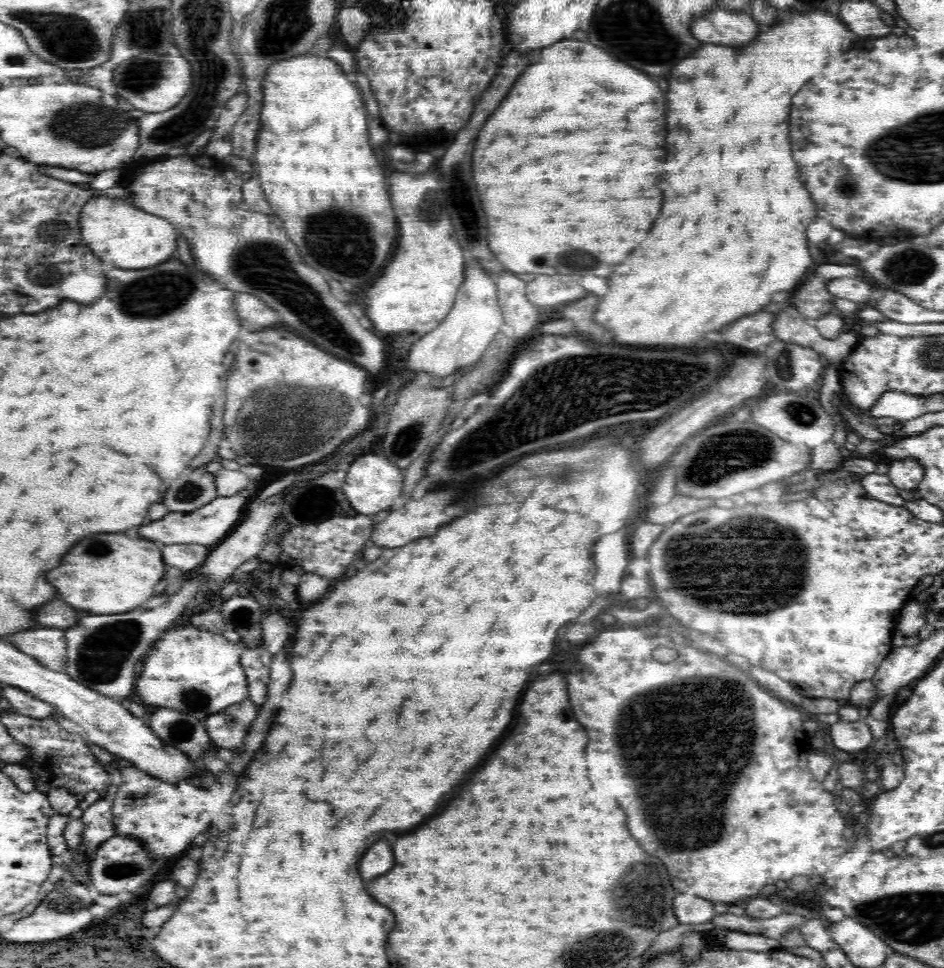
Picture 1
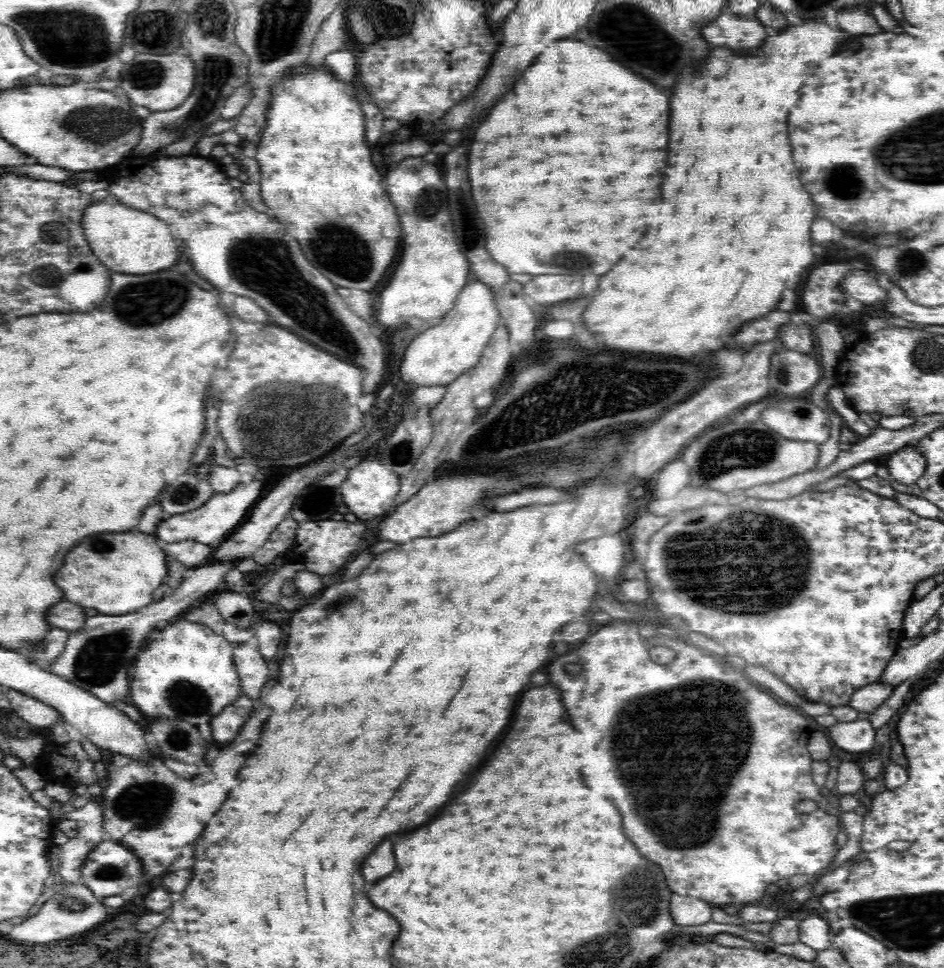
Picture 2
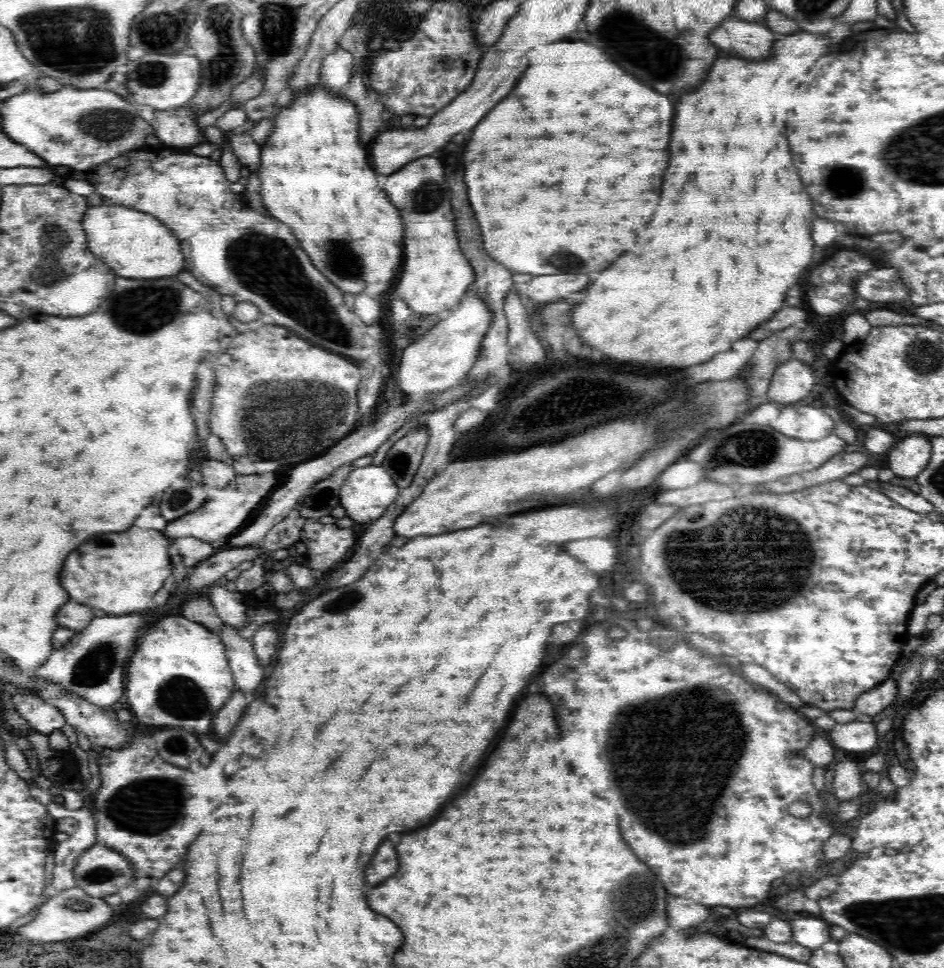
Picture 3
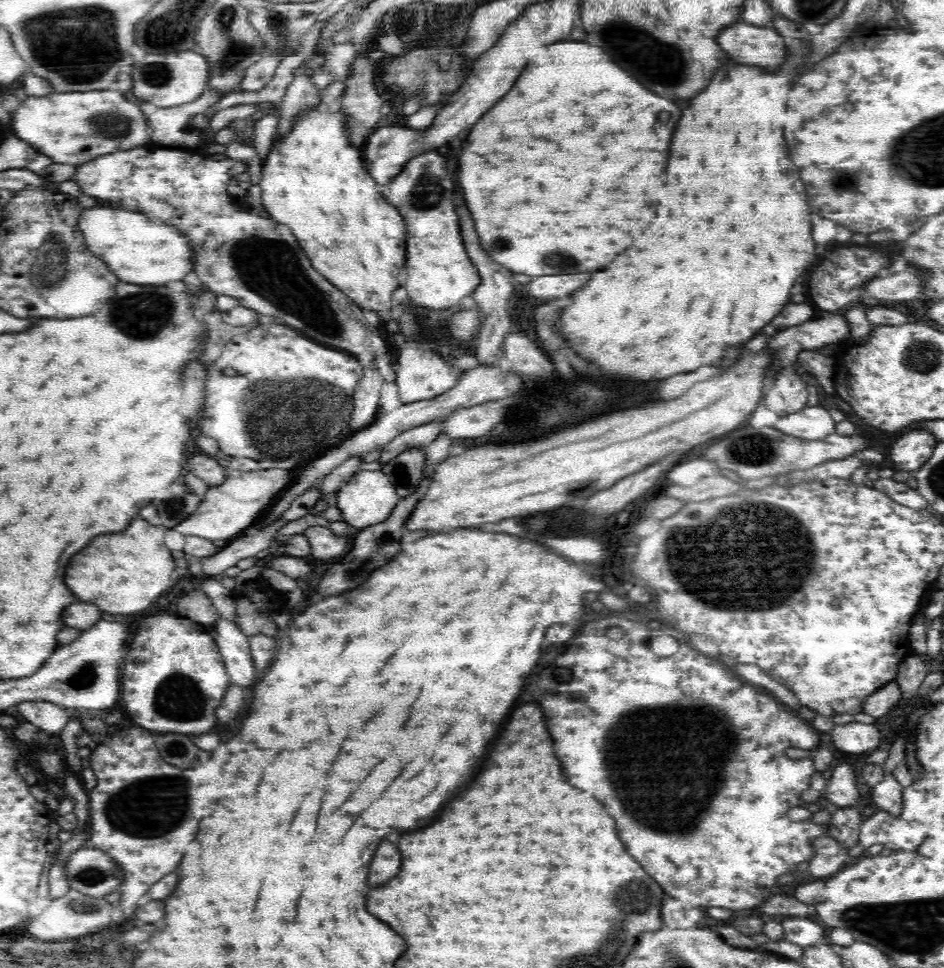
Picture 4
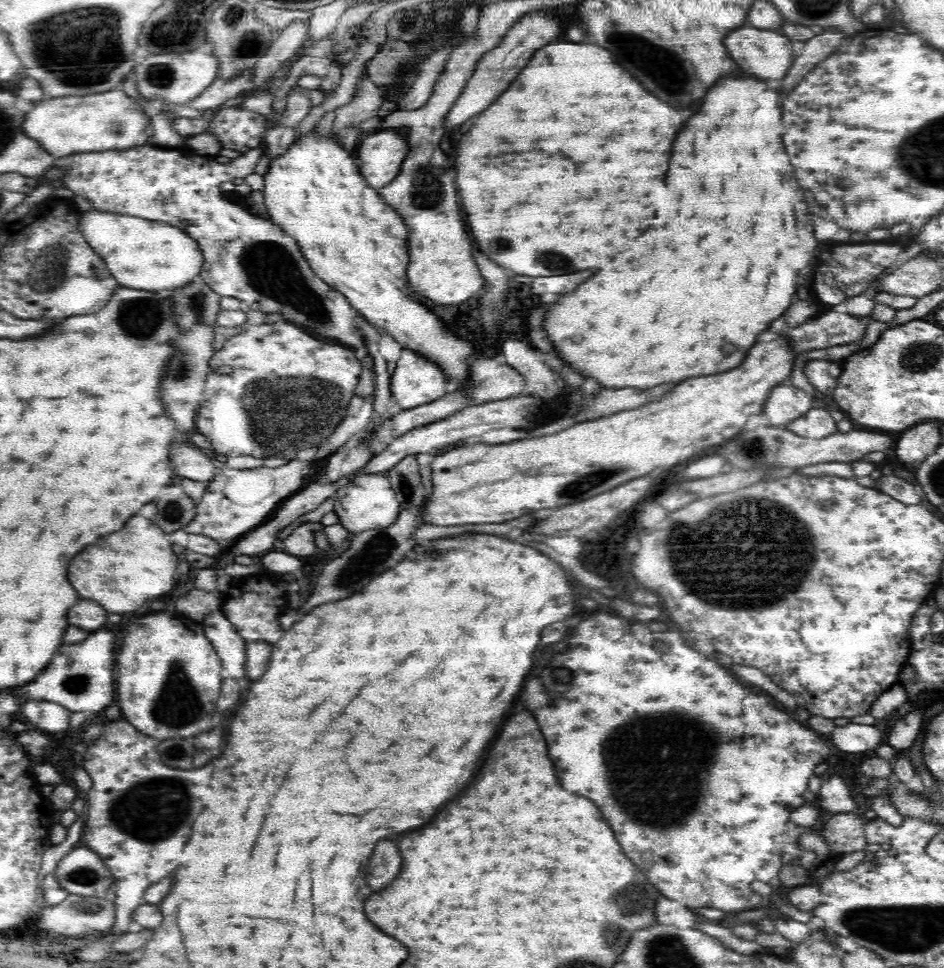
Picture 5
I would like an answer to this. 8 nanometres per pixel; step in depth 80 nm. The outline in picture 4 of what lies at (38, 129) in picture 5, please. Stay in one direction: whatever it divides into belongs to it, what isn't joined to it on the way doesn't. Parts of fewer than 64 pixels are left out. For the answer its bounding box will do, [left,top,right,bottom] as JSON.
[11,88,152,169]

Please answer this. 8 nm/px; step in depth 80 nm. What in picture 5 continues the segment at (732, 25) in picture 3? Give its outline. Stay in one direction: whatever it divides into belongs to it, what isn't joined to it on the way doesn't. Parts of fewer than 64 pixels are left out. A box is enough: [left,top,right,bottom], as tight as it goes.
[724,26,793,80]

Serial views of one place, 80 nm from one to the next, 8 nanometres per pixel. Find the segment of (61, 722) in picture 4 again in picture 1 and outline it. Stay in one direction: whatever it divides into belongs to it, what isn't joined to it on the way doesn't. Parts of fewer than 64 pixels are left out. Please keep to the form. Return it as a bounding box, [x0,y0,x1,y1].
[2,685,56,719]

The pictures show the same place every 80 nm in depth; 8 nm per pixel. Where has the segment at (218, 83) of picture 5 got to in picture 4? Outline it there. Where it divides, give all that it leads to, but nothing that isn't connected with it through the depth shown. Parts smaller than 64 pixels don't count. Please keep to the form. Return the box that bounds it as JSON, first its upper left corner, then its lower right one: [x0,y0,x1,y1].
[148,88,224,148]

